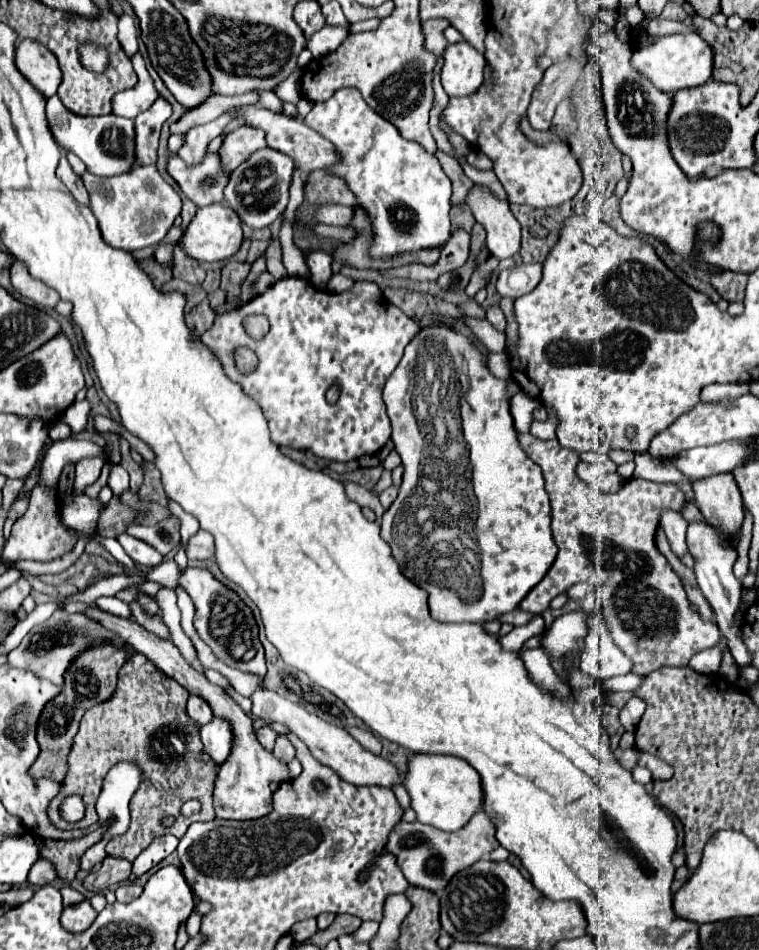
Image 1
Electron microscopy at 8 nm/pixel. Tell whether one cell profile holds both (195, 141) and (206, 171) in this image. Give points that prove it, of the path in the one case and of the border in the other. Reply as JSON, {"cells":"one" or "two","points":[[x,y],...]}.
{"cells":"two","points":[[177,154],[188,167],[202,163],[207,154]]}

